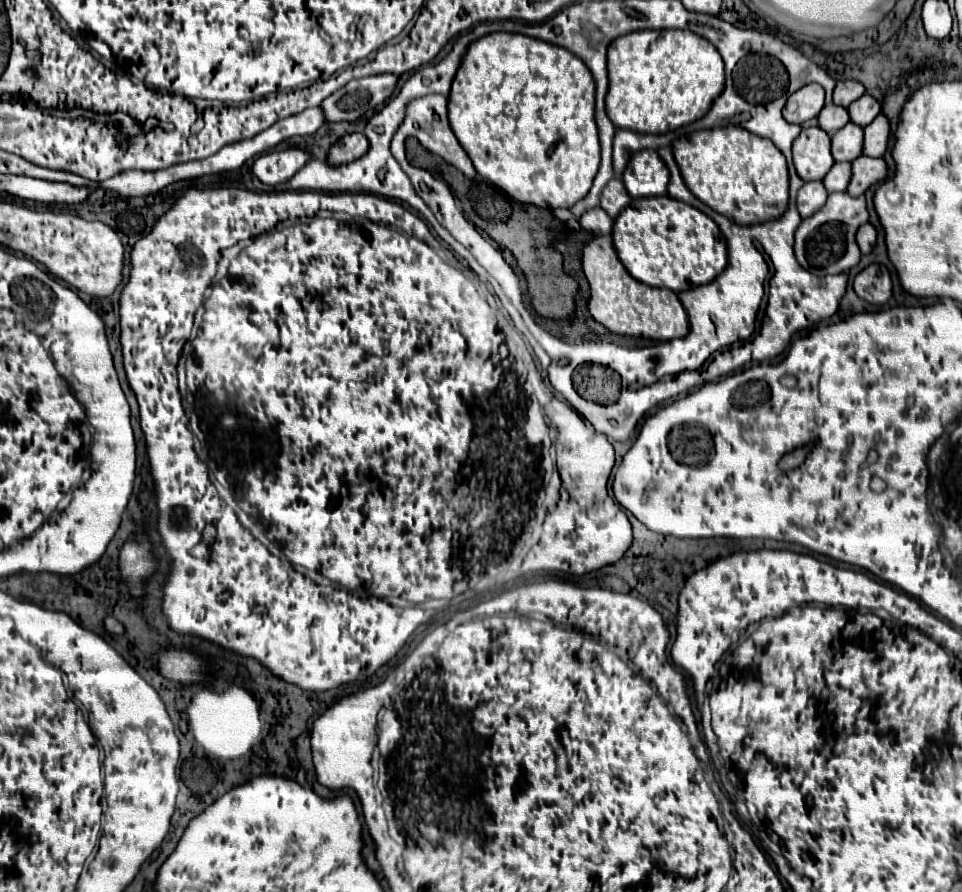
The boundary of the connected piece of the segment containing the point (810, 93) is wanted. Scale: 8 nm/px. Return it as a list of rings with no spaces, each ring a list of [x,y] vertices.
[[[805,84],[795,94],[789,96],[783,116],[787,122],[803,124],[809,118],[819,116],[825,102],[825,90],[819,84]]]

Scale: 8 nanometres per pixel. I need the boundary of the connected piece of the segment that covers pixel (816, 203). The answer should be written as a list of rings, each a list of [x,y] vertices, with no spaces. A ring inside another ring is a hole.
[[[821,180],[817,182],[805,182],[803,188],[797,194],[797,208],[801,218],[807,218],[809,214],[815,214],[825,202],[827,202],[827,190]]]

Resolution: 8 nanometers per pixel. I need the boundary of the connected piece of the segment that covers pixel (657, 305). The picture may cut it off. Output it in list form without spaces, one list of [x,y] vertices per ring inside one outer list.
[[[611,236],[593,238],[583,248],[583,272],[591,286],[591,316],[615,334],[651,340],[675,340],[689,334],[689,318],[677,294],[667,288],[651,288],[635,280],[621,264]]]

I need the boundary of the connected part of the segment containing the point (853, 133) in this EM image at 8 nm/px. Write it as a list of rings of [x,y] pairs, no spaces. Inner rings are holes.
[[[849,122],[845,128],[837,130],[831,138],[831,150],[833,150],[833,158],[835,162],[853,162],[853,158],[861,156],[861,134],[863,128]]]

